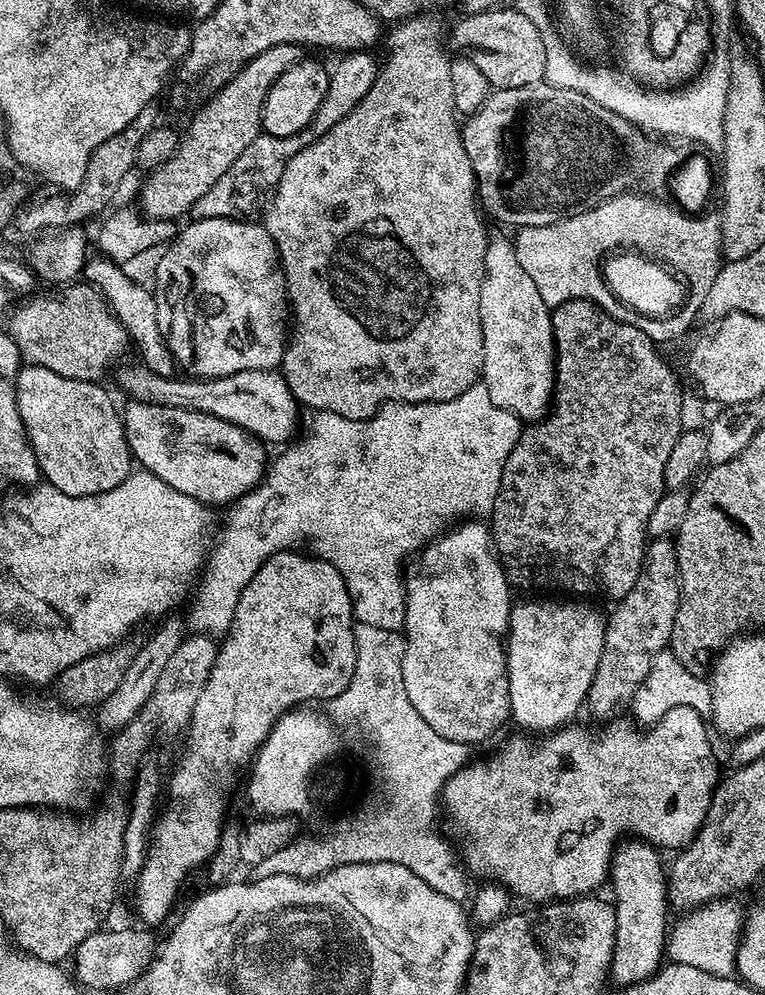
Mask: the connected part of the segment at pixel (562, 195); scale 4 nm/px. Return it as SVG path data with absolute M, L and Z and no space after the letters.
M533 86L508 90L510 103L528 112L524 116L528 132L520 140L524 148L520 148L517 157L518 174L532 184L520 200L514 197L515 212L520 212L520 216L508 216L508 226L537 228L588 212L613 194L635 189L632 187L640 176L647 174L648 168L652 172L673 171L675 203L685 213L699 213L707 202L712 192L712 168L706 157L688 156L684 160L683 154L668 144L651 148L644 141L643 131L572 88Z

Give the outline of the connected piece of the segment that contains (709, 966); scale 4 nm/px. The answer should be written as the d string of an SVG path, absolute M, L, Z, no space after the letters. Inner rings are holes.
M731 900L712 901L685 913L684 918L673 923L666 942L666 952L673 963L686 963L715 976L731 977L737 965L742 922L737 906Z

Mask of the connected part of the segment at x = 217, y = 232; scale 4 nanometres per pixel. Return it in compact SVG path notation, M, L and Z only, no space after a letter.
M214 217L205 220L193 219L184 229L180 228L175 233L174 239L164 248L162 258L156 267L156 273L160 276L160 288L164 288L164 304L180 304L180 296L184 296L184 304L188 308L193 307L193 312L197 312L197 332L194 342L197 343L197 349L194 355L194 363L201 377L215 378L236 374L238 371L269 371L276 370L283 365L284 349L286 347L286 328L284 332L284 319L290 316L290 301L288 299L288 286L284 282L284 269L278 263L276 255L276 243L272 241L272 235L269 234L263 223L256 222L248 218L232 219L230 217Z

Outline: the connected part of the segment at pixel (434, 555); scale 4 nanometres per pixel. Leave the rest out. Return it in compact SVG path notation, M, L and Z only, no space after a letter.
M460 522L456 525L457 528L454 528L455 526L449 527L447 531L445 531L443 534L437 536L434 540L432 540L431 543L427 545L419 553L420 556L420 572L416 572L413 574L412 577L407 577L406 580L406 618L404 619L404 627L402 629L402 635L405 639L404 641L404 661L402 662L402 670L400 671L400 677L404 680L404 686L402 691L409 695L410 701L412 701L412 704L414 704L414 707L420 714L423 716L424 720L426 720L427 724L433 728L433 730L438 733L443 738L446 738L446 740L454 741L454 742L460 742L467 744L469 746L476 745L476 742L482 742L486 738L490 737L505 721L508 722L510 715L511 715L511 704L509 702L509 694L508 694L508 658L506 655L506 640L505 636L508 630L508 616L512 612L512 606L514 603L514 597L511 596L508 591L510 591L510 585L508 583L508 575L504 572L504 565L500 563L500 558L496 554L496 550L494 547L494 537L490 531L489 525L484 522L476 522L480 524L462 524L466 522Z

